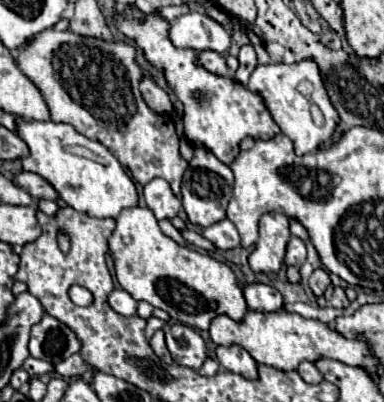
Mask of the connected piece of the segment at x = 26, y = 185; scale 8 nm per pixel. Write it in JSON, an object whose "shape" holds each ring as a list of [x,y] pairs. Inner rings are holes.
{"shape":[[[21,171],[21,173],[17,175],[17,183],[19,183],[21,189],[25,189],[27,193],[31,193],[31,197],[35,197],[35,199],[55,201],[59,209],[67,207],[67,205],[63,205],[63,201],[59,201],[59,193],[55,193],[55,189],[53,189],[43,177],[39,177],[39,175],[35,175],[35,173]]]}

